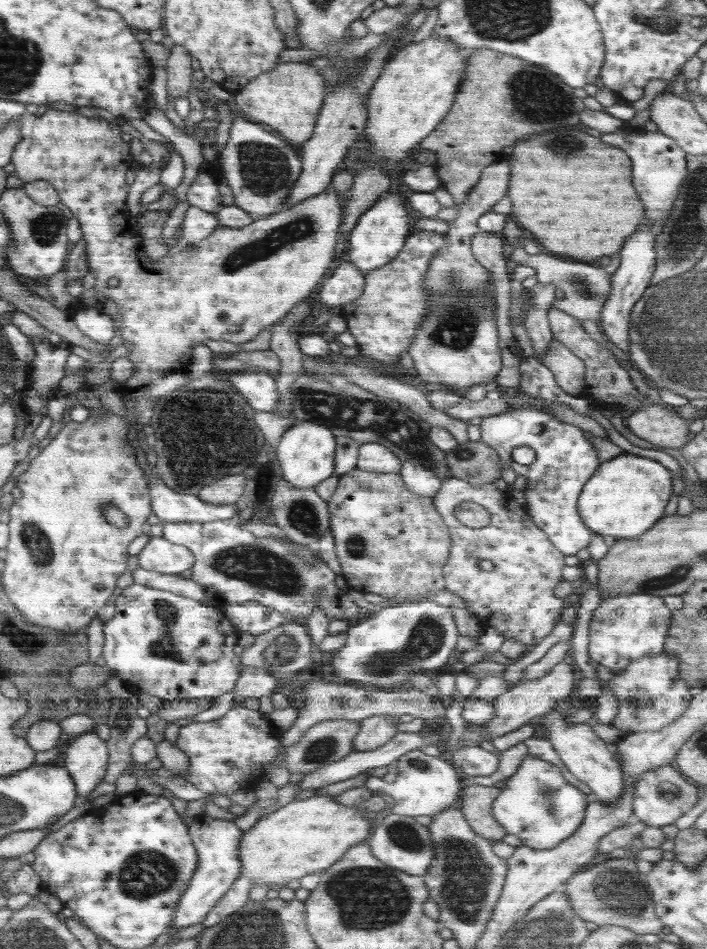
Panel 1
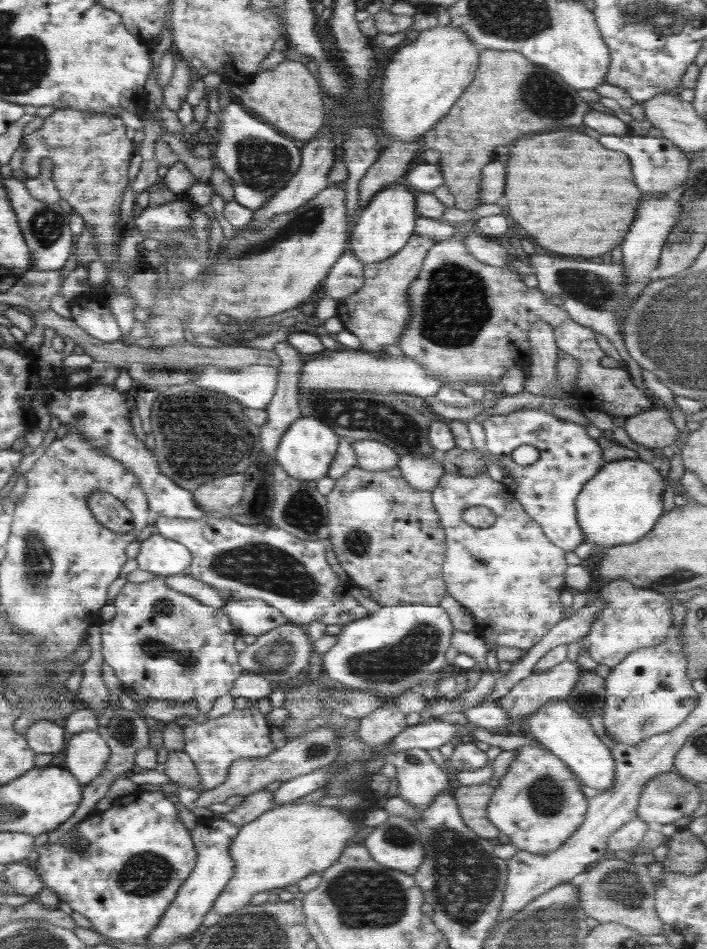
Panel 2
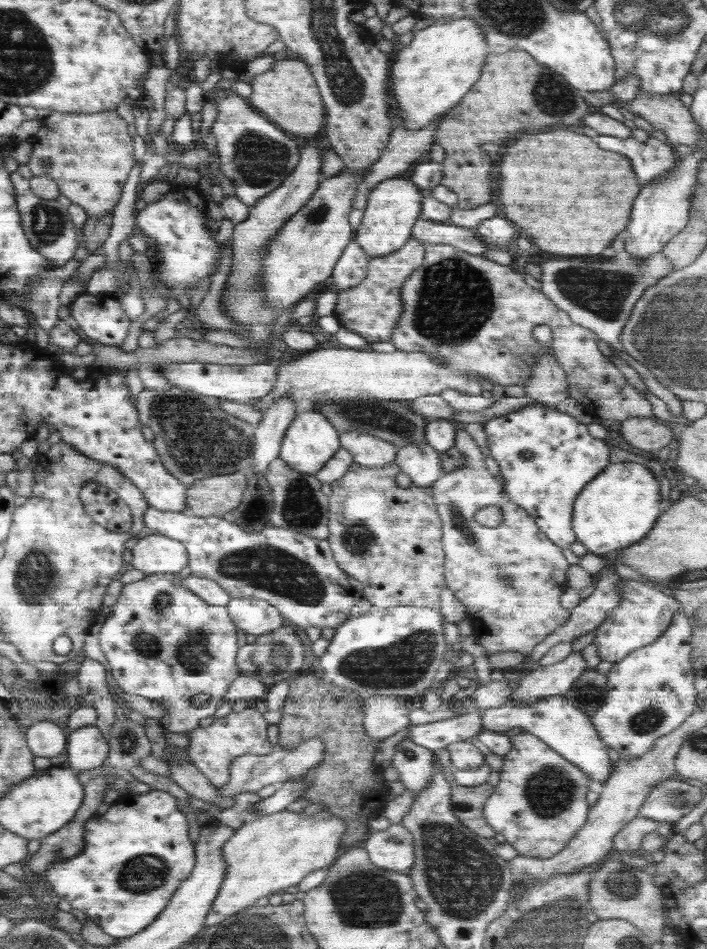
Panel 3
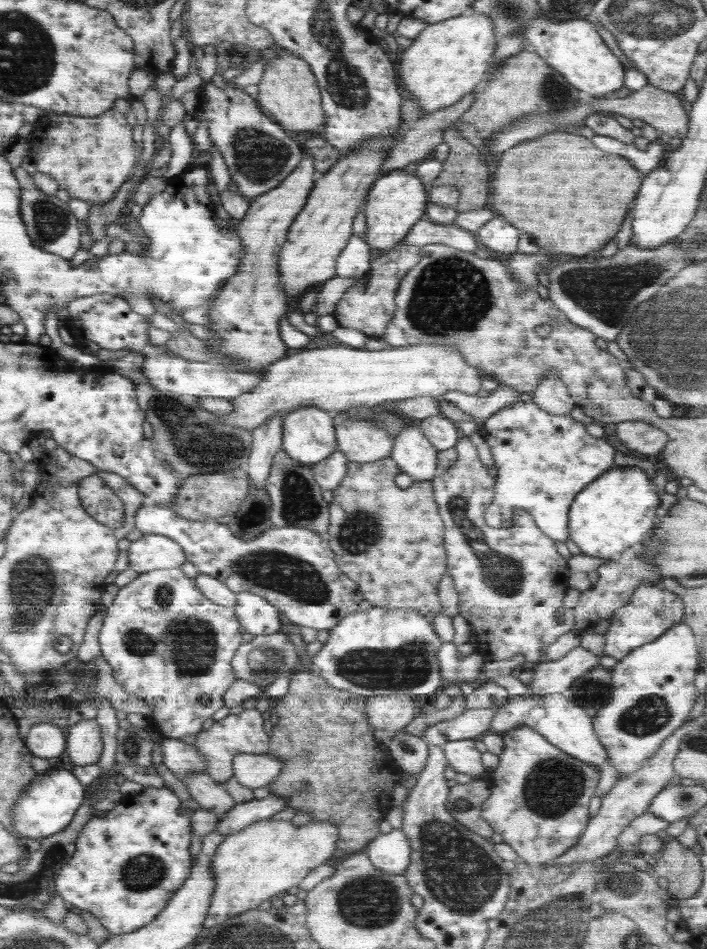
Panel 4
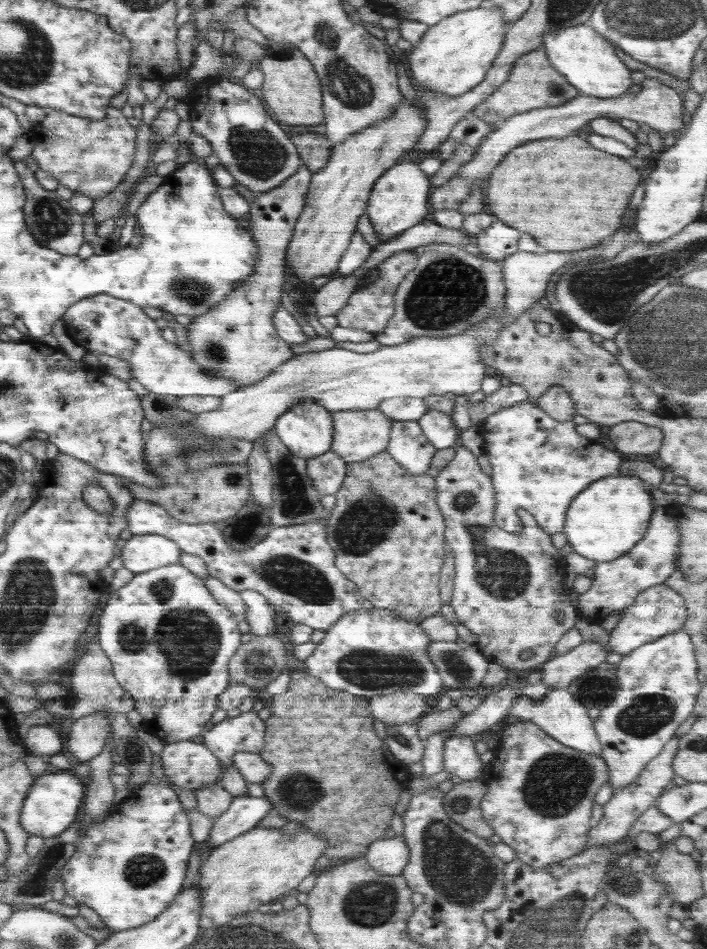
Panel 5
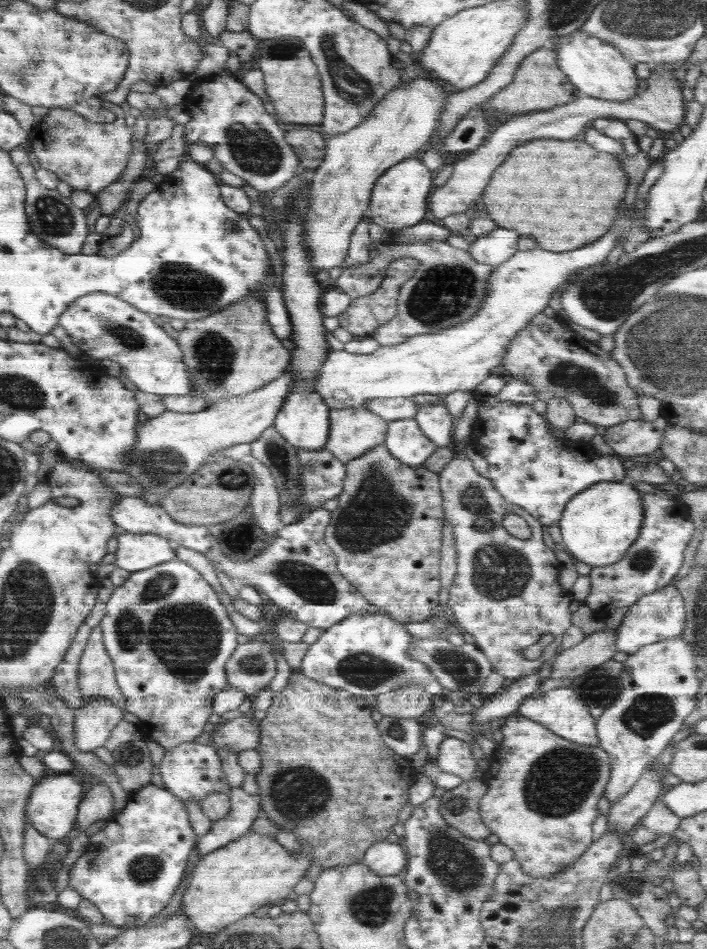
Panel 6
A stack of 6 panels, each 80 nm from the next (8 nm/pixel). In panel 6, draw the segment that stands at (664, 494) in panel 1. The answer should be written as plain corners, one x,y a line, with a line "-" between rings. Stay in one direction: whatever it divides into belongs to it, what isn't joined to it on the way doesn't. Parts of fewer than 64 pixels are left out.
628,480
598,482
575,494
557,524
565,550
592,567
618,562
638,538
644,516
643,496

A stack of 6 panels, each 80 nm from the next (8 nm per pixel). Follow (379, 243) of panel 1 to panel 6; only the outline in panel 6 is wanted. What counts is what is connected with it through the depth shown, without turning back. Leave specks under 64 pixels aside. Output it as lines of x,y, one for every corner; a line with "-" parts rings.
415,156
398,162
395,166
388,168
378,178
372,189
368,213
372,222
382,226
391,234
400,229
412,227
418,224
423,218
429,217
428,200
434,190
432,180
435,173
428,171
422,164
420,157

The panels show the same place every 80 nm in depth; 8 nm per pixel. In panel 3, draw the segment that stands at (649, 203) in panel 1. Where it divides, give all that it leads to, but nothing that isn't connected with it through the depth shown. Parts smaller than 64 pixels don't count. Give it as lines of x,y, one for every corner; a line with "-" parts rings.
599,135
594,138
600,148
624,154
634,168
641,186
647,185
660,177
667,177
678,170
680,157
674,146
668,145
655,137
647,142
638,142
632,137
620,139
614,136

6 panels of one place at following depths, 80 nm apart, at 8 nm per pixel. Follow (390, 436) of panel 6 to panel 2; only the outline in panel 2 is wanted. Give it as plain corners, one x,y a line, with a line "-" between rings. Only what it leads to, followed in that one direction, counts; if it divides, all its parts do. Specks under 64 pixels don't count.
407,454
399,457
397,467
402,478
416,490
430,491
438,484
442,475
446,474
441,461
434,457
421,457

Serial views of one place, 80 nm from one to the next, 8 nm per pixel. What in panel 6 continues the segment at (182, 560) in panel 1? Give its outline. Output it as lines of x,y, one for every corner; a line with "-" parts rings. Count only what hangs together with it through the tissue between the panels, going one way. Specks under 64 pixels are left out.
125,531
117,535
118,547
112,560
116,568
134,572
151,569
176,558
171,539
154,533
134,534

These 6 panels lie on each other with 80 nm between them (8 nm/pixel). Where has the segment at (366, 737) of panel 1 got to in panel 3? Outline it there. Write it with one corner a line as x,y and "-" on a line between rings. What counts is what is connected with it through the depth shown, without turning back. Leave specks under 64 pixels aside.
370,697
364,703
363,726
371,739
381,741
411,725
408,716
410,702
403,697

